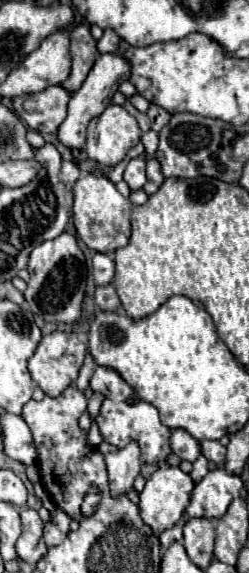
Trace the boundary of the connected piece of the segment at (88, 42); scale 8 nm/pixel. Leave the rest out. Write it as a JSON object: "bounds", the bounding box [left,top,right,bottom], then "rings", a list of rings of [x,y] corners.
{"bounds":[62,23,100,91],"rings":[[[80,23],[78,27],[72,29],[70,55],[72,55],[72,73],[62,83],[62,87],[66,87],[68,91],[78,91],[80,85],[84,83],[88,71],[92,69],[96,57],[100,55],[96,49],[96,41],[90,35],[90,27],[86,23]]]}

